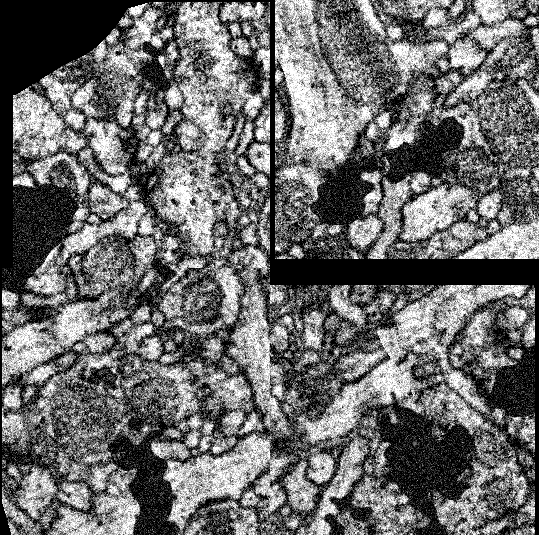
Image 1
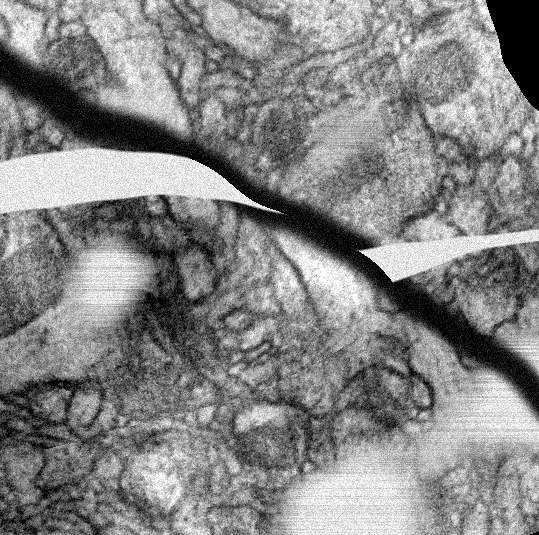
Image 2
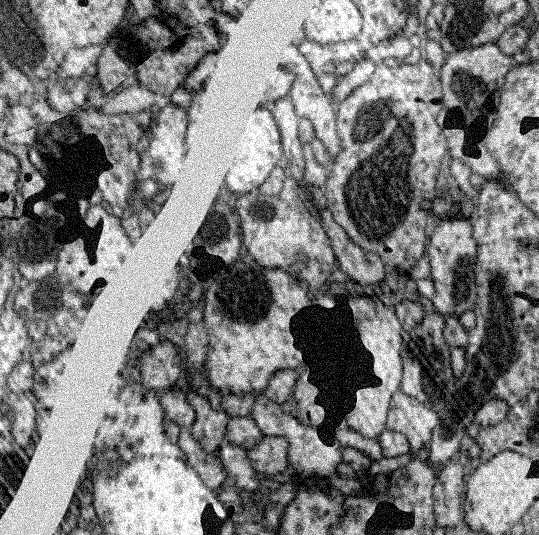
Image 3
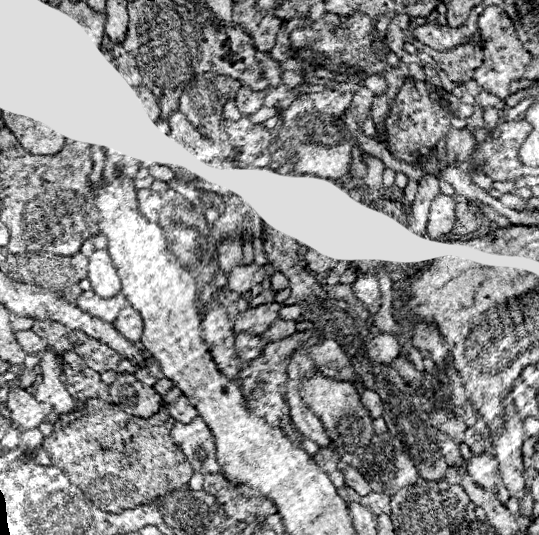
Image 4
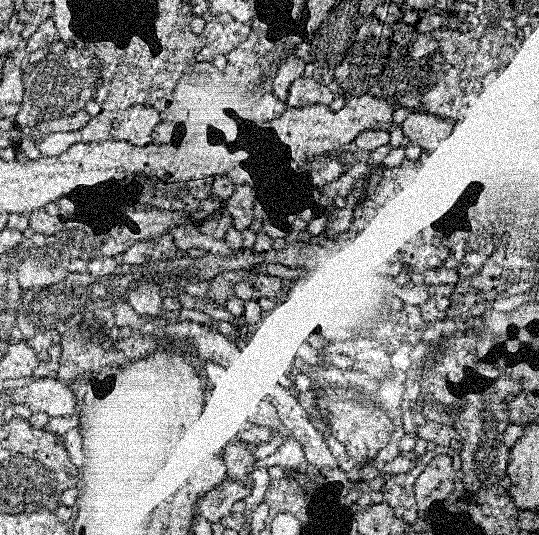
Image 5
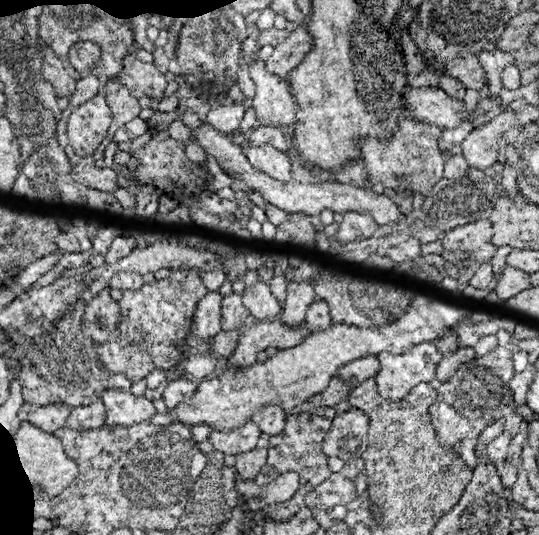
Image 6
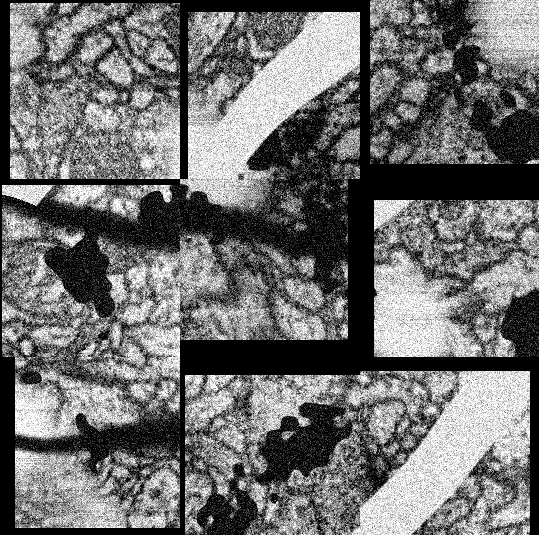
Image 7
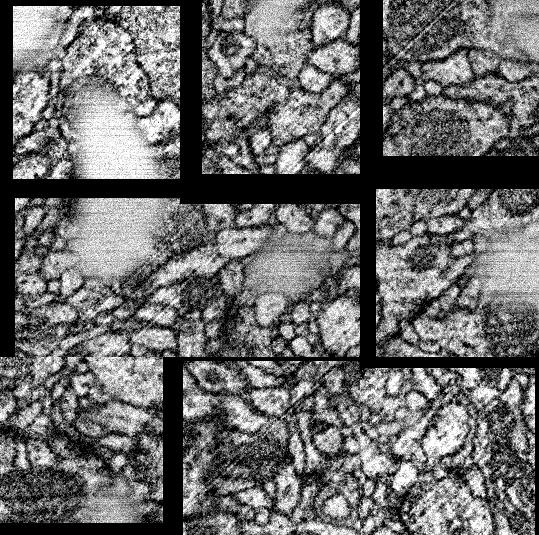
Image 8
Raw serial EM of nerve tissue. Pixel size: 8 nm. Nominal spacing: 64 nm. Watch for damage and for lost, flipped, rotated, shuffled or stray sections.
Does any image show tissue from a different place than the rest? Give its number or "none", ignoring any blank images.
3

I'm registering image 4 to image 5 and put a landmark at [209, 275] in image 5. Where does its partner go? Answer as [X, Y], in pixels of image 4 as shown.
[336, 304]

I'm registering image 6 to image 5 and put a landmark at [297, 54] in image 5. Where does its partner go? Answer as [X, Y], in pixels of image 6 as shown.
[247, 475]

